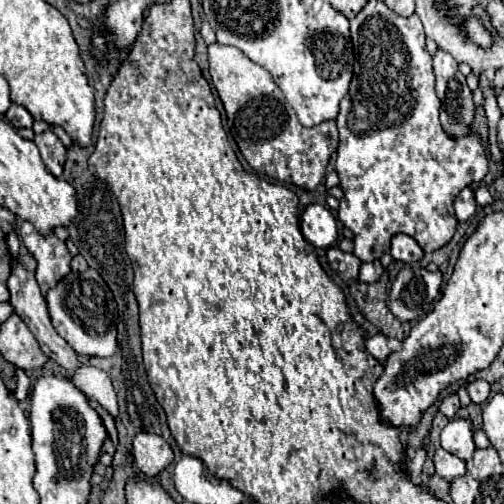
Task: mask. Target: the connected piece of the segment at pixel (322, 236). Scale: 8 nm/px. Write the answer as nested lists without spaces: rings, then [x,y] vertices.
[[[311,204],[301,214],[301,232],[315,248],[329,248],[337,242],[337,222],[329,208]]]

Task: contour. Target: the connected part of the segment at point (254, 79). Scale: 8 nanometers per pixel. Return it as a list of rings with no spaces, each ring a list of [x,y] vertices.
[[[211,44],[209,46],[209,72],[219,88],[219,98],[227,112],[227,124],[243,158],[255,172],[267,174],[279,182],[289,182],[305,190],[315,190],[325,176],[331,154],[337,150],[339,134],[335,120],[325,120],[315,128],[305,128],[297,120],[295,110],[287,104],[271,74],[253,64],[235,46]]]

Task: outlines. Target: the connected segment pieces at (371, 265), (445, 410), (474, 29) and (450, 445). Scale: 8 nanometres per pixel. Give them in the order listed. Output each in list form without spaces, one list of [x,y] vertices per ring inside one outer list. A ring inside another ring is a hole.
[[[367,262],[367,264],[361,266],[361,276],[359,278],[363,282],[377,282],[381,278],[381,274],[383,274],[383,268],[381,268],[379,262]]]
[[[451,394],[449,398],[445,398],[445,400],[441,402],[441,406],[439,406],[439,412],[441,412],[443,416],[447,416],[447,418],[455,418],[457,410],[459,410],[459,396],[457,396],[457,394]]]
[[[479,18],[467,20],[463,28],[465,28],[465,34],[467,34],[473,42],[477,42],[477,44],[481,44],[481,46],[489,46],[489,44],[491,44],[491,34],[481,26]]]
[[[451,420],[441,430],[441,446],[459,456],[461,460],[471,460],[475,444],[471,438],[471,424],[467,420]]]

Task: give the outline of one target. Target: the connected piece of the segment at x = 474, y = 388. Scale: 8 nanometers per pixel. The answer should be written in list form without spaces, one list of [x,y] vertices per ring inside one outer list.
[[[473,380],[467,384],[467,392],[473,400],[473,404],[483,404],[487,398],[489,398],[489,382],[485,380]]]

